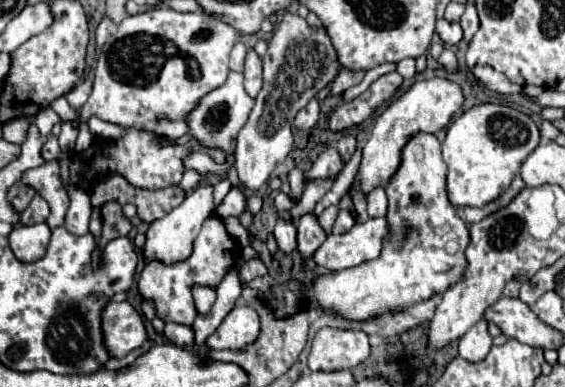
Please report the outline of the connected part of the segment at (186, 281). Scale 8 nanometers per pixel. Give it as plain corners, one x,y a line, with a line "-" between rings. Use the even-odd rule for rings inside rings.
209,217
203,227
199,237
195,239
195,249
193,255
187,261
175,263
175,265
163,265
159,261
149,261
141,273
139,279
139,295
143,299
153,301
157,317
165,323
181,323
181,325
191,325
193,319
197,317
193,295
191,295
191,285
207,285
207,287
217,287
219,281
225,277
225,273
233,267
233,263
239,257
239,245
229,237
225,231
225,225
219,217

